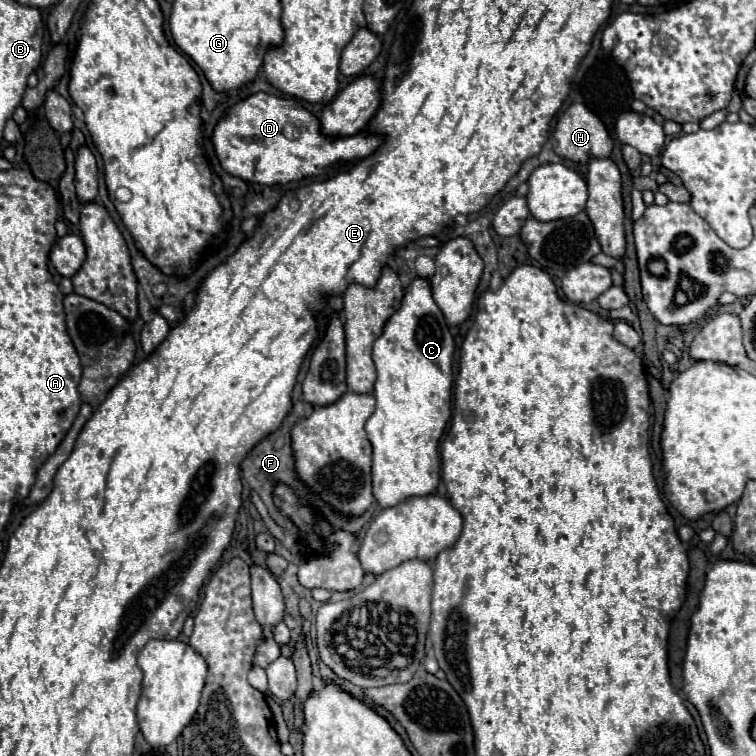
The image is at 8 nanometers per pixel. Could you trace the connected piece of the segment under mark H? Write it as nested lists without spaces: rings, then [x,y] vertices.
[[[570,104],[560,114],[552,144],[560,158],[578,164],[588,164],[590,158],[608,158],[612,152],[604,124],[584,104]]]

